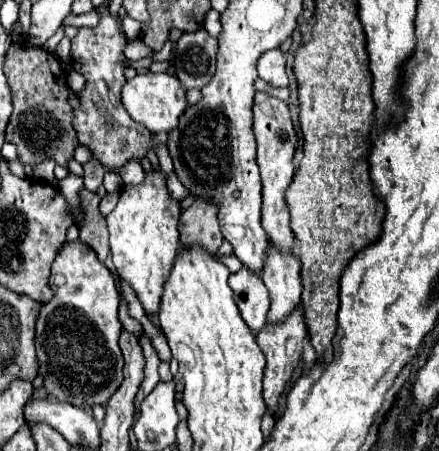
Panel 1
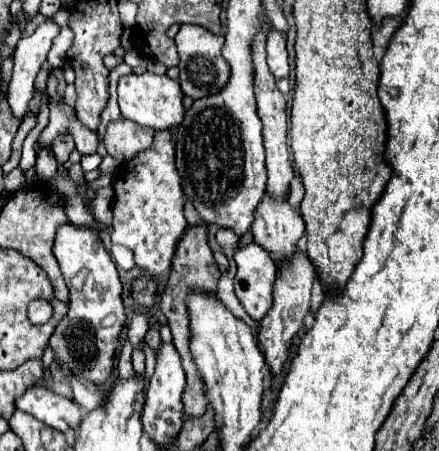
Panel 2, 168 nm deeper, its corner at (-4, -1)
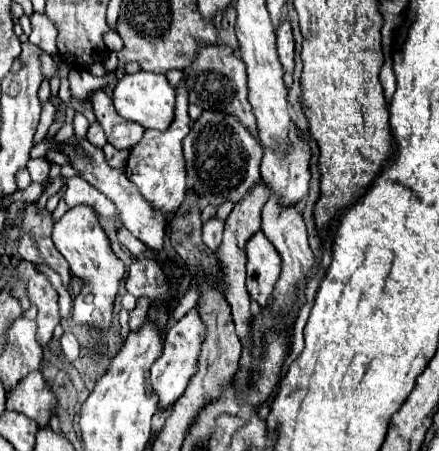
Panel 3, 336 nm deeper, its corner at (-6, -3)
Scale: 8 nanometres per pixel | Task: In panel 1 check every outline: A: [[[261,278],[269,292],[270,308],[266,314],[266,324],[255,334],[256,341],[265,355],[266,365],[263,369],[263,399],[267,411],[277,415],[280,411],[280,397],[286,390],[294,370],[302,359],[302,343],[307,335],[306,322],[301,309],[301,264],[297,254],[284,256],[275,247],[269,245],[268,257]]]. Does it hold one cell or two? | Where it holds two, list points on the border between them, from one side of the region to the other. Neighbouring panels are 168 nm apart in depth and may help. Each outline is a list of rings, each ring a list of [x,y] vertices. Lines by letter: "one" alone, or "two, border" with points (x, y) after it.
A: two, border (300, 308), (296, 308), (282, 322), (267, 322)

